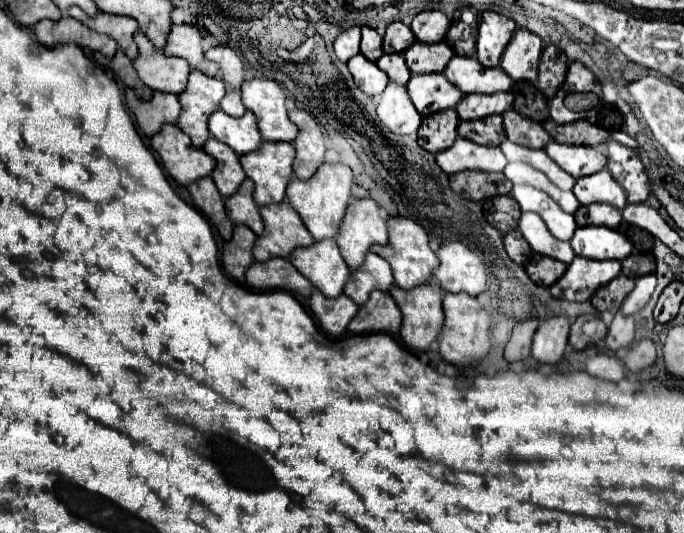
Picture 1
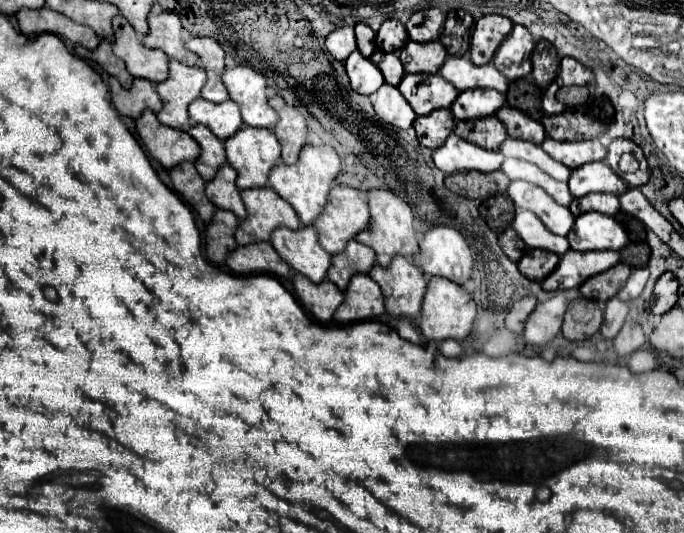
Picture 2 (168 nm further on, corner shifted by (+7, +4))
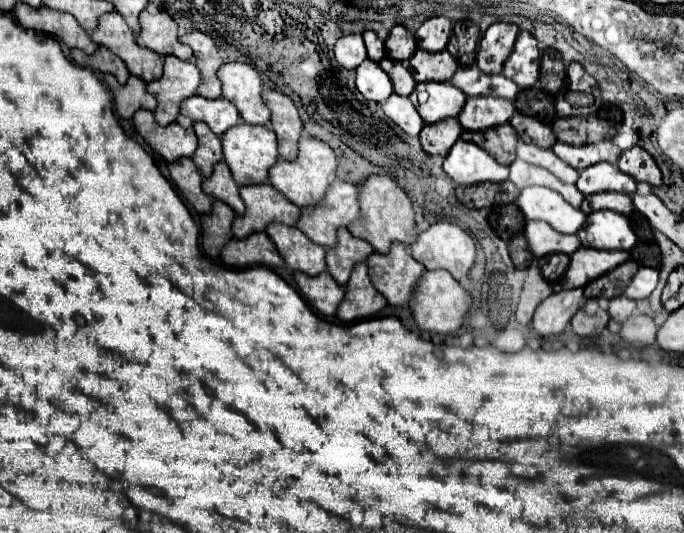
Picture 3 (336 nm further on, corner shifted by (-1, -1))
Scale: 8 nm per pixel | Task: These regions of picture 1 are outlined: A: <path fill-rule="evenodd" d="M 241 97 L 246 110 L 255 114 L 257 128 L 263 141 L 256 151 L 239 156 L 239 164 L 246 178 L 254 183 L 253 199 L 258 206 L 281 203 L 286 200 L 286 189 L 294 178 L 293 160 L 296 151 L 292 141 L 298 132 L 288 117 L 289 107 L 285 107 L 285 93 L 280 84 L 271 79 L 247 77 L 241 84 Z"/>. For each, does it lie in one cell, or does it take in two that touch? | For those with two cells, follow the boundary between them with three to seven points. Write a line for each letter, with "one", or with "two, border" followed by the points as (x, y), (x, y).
A: two, border (263, 141), (282, 140), (291, 143)

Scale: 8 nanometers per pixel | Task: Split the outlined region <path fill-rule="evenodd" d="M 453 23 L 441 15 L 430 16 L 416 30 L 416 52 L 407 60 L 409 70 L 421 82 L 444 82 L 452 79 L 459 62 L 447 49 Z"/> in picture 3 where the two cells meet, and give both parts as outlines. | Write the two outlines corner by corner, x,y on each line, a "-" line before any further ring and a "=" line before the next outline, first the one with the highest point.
442,14
430,16
413,35
417,49
431,53
442,52
447,49
452,30
453,23
449,18
442,16
=
416,49
407,63
416,83
449,81
460,66
448,49
436,53

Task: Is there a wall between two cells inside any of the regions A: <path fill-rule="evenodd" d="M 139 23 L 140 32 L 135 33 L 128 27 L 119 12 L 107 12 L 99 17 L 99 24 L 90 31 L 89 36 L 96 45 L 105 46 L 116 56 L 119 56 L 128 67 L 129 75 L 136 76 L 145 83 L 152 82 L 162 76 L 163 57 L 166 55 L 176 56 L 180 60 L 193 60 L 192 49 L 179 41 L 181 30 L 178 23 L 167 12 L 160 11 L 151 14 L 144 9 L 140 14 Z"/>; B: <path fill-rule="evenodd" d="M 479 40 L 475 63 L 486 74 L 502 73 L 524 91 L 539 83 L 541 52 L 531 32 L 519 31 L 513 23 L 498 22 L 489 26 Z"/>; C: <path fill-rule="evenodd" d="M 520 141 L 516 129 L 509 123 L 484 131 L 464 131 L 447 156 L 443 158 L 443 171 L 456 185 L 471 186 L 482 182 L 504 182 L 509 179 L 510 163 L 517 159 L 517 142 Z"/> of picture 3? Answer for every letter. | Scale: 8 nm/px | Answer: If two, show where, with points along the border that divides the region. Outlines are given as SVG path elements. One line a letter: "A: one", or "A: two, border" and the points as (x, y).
A: two, border (136, 33), (134, 37), (140, 45), (156, 51), (162, 57)
B: two, border (519, 31), (511, 51), (503, 62), (502, 72)
C: two, border (461, 139), (472, 141), (481, 146), (497, 161), (508, 167)

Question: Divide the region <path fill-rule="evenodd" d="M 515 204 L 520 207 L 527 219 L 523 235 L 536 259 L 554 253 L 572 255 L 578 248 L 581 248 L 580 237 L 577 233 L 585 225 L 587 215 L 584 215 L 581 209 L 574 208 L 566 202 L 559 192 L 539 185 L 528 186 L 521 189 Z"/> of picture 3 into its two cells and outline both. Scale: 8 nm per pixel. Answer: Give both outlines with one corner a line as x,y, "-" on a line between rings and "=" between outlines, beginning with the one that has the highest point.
532,185
521,189
515,204
527,221
544,221
563,234
577,234
587,220
581,209
574,208
559,192
544,186
=
541,220
527,221
523,235
536,259
554,253
572,255
581,248
580,237
577,234
563,234

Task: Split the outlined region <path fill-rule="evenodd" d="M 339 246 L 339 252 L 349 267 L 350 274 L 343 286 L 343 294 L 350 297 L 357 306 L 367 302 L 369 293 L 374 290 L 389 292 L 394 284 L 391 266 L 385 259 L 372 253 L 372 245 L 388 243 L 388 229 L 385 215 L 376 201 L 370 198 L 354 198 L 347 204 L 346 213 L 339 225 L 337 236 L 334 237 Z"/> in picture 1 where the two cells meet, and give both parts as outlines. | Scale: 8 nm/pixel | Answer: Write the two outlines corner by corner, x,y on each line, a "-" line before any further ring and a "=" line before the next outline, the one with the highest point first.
370,198
350,200
334,238
349,270
356,271
372,245
388,243
387,221
379,204
=
369,250
363,264
356,271
350,271
343,286
343,294
361,306
367,302
371,291
389,292
393,284
393,272
389,263

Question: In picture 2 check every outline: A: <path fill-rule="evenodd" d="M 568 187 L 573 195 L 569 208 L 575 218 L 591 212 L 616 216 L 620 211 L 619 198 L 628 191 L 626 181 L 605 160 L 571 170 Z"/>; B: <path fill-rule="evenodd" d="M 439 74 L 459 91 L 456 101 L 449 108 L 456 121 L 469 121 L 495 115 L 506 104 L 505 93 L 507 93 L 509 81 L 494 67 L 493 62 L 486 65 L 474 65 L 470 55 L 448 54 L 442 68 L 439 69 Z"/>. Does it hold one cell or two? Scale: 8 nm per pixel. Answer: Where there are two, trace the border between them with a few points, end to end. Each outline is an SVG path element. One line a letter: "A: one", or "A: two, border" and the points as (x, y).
A: two, border (573, 198), (589, 192), (610, 192), (618, 198)
B: two, border (459, 92), (467, 88), (484, 87), (494, 88), (504, 93)

